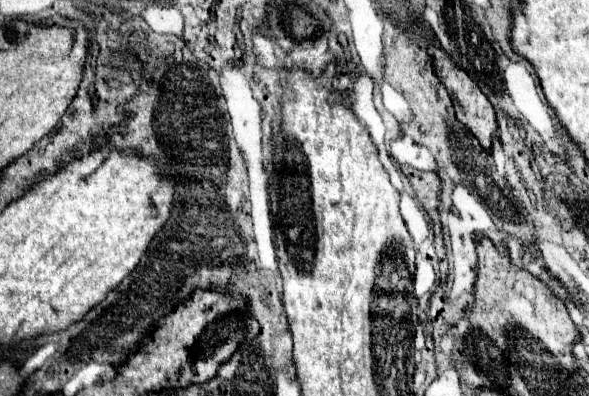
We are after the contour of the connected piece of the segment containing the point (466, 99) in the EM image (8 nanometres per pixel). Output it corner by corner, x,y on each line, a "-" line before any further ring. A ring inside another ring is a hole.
430,46
428,52
434,56
434,70
436,70
436,74
440,76
440,80
444,82
444,86
448,86
448,92
450,92
450,98
452,98
452,102
454,102
458,120
460,120
466,128
472,130
472,134
478,138
478,142
480,142
480,146
482,146
484,150
490,150
490,148
492,148
492,142
494,142
494,138
496,138
496,134
498,134
496,112
494,112
490,100
480,92
480,88
470,80
470,76
468,76
462,68
458,68
458,66
452,62
452,58
450,58
448,52
444,52
444,50
438,48
438,46

